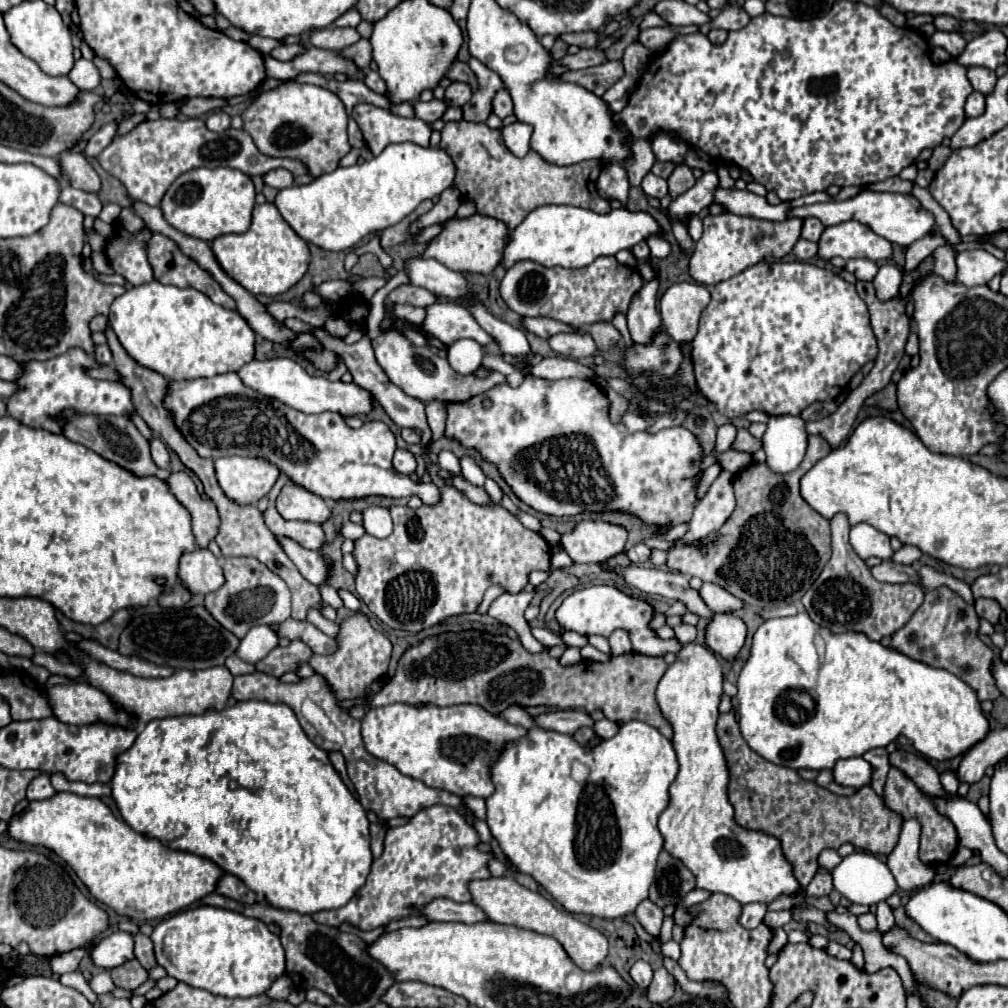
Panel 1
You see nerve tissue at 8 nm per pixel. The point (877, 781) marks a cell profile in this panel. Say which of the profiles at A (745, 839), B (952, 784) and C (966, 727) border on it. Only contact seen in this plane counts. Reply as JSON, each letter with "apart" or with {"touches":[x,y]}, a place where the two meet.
{"A":"apart","B":"apart","C":{"touches":[873,748]}}

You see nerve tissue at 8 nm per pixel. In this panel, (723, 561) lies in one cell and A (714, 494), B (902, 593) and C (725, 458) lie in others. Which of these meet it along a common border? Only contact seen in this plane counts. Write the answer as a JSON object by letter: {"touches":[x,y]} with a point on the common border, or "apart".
{"A":{"touches":[730,514]},"B":{"touches":[825,565]},"C":{"touches":[743,469]}}

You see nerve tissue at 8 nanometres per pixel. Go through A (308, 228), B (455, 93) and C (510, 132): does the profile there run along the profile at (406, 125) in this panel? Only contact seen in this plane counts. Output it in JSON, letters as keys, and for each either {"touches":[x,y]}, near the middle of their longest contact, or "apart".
{"A":{"touches":[401,142]},"B":"apart","C":"apart"}

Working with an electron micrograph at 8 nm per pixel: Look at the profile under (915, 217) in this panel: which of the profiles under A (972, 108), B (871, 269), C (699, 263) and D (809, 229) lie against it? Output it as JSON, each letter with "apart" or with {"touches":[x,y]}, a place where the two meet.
{"A":"apart","B":"apart","C":{"touches":[796,217]},"D":{"touches":[816,218]}}

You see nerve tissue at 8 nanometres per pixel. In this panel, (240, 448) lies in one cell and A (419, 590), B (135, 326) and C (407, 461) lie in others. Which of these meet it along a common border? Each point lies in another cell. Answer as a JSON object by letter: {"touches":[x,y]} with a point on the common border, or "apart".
{"A":{"touches":[437,503]},"B":{"touches":[202,377]},"C":{"touches":[395,469]}}

